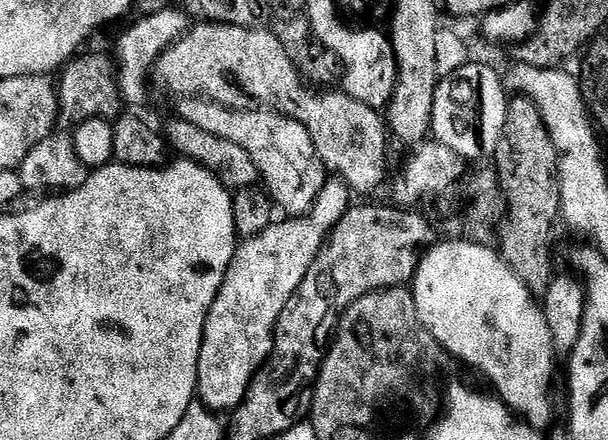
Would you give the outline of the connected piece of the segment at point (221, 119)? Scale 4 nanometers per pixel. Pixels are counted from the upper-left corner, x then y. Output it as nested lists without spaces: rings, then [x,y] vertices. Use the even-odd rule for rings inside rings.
[[[184,98],[179,104],[179,119],[194,122],[194,126],[206,130],[206,134],[218,134],[218,138],[226,138],[226,142],[235,142],[250,154],[250,158],[254,158],[263,187],[272,197],[273,205],[284,211],[281,213],[299,218],[312,211],[324,186],[326,169],[318,158],[318,150],[314,150],[310,134],[306,134],[306,126],[275,110],[235,112],[235,107],[203,98]]]

